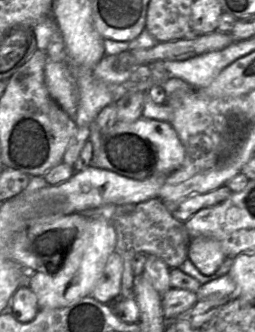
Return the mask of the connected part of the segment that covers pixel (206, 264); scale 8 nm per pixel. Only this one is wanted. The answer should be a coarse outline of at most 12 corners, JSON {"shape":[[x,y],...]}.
{"shape":[[191,240],[188,259],[202,274],[215,274],[227,258],[219,241]]}

